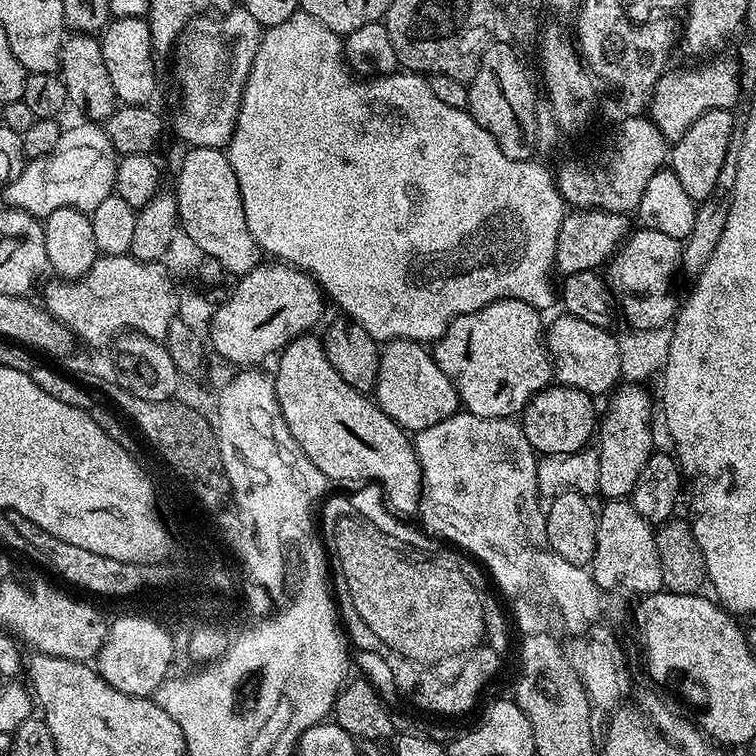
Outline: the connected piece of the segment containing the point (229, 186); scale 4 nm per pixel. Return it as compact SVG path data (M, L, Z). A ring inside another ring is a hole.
M189 147L180 173L176 176L174 195L178 202L178 223L199 246L203 255L218 258L225 273L239 278L254 270L261 263L262 253L246 226L246 210L242 206L242 194L238 190L238 178L234 178L234 166L230 166L227 151L219 148Z

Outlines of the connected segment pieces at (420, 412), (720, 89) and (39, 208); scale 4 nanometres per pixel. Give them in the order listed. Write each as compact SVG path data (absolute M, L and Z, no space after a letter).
M390 340L381 347L380 361L378 362L378 374L376 375L376 386L374 399L376 405L381 408L399 428L409 434L415 434L426 430L426 426L434 426L446 418L456 415L461 411L460 396L454 390L454 386L442 374L435 355L428 352L423 343L414 340Z
M708 64L690 72L670 70L659 79L651 93L648 116L667 141L675 142L702 114L711 109L733 109L741 94L737 77L733 73L731 76L728 72L722 72L718 66Z
M83 121L76 126L63 129L60 133L57 145L42 158L28 160L21 170L20 176L14 178L3 187L3 203L7 207L22 209L39 220L43 220L54 212L64 208L76 208L80 212L91 213L98 208L99 203L108 196L113 195L116 185L117 166L119 153L114 150L113 143L99 123Z

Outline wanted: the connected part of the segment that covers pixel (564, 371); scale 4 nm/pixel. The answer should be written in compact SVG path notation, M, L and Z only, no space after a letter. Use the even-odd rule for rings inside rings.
M560 314L553 324L546 328L548 355L552 357L554 376L567 388L577 388L593 398L611 393L621 383L618 340L608 328L599 328L591 322L582 322L582 318L574 318Z

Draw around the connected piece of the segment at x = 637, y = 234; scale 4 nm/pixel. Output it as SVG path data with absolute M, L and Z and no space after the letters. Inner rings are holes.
M641 227L625 239L609 261L606 282L631 329L656 330L667 327L675 319L678 299L672 290L672 280L680 268L681 250L681 241Z

